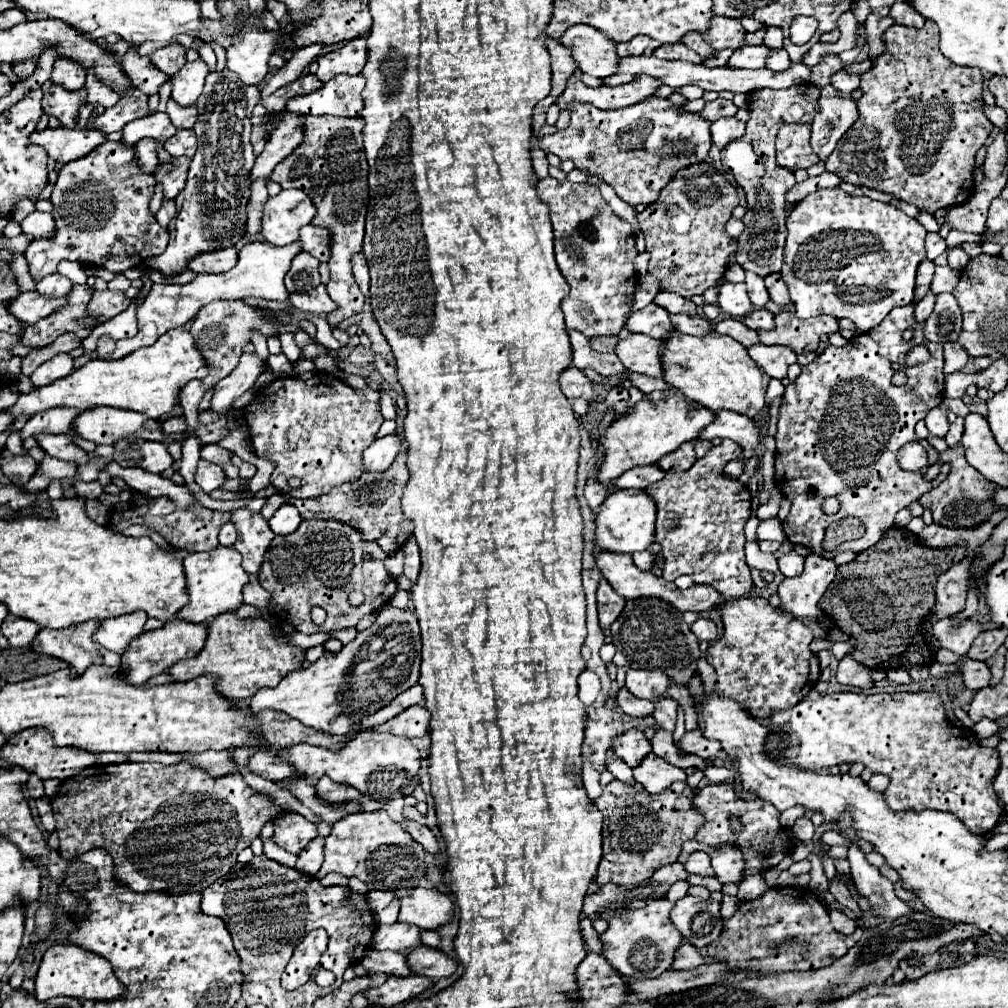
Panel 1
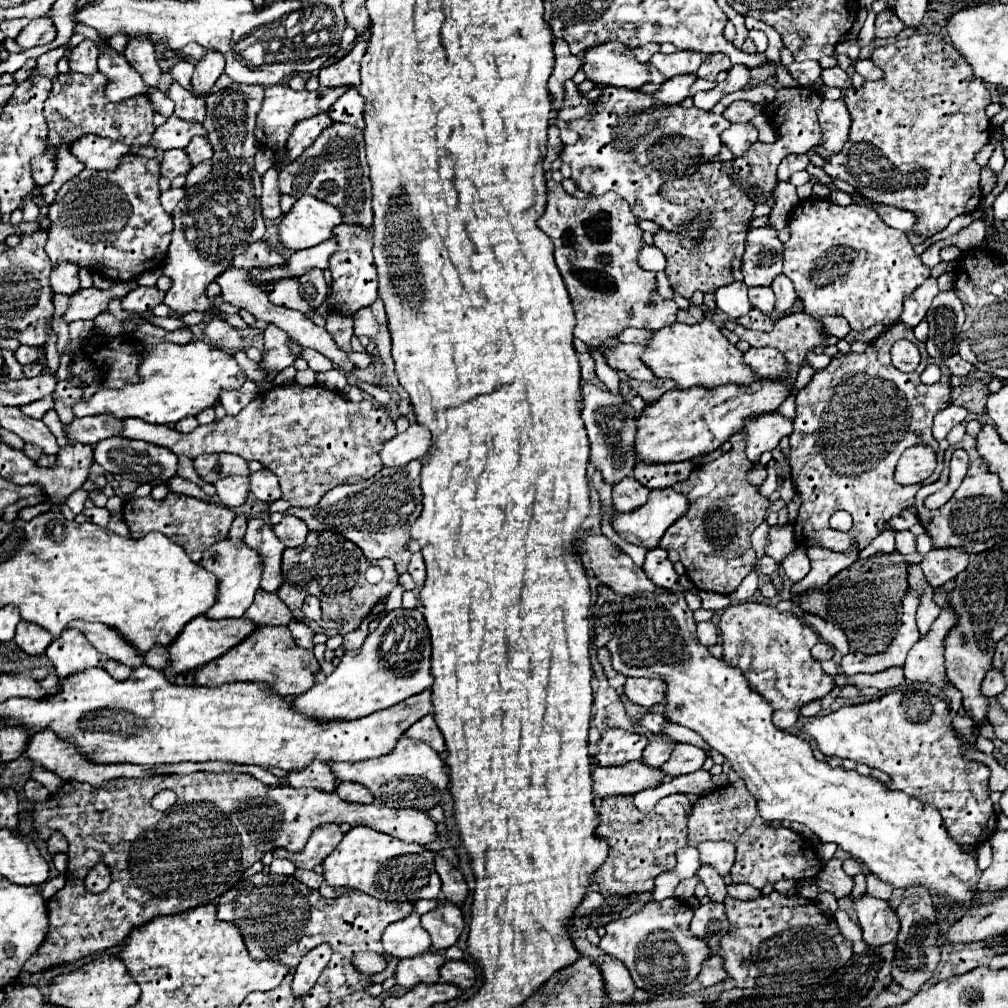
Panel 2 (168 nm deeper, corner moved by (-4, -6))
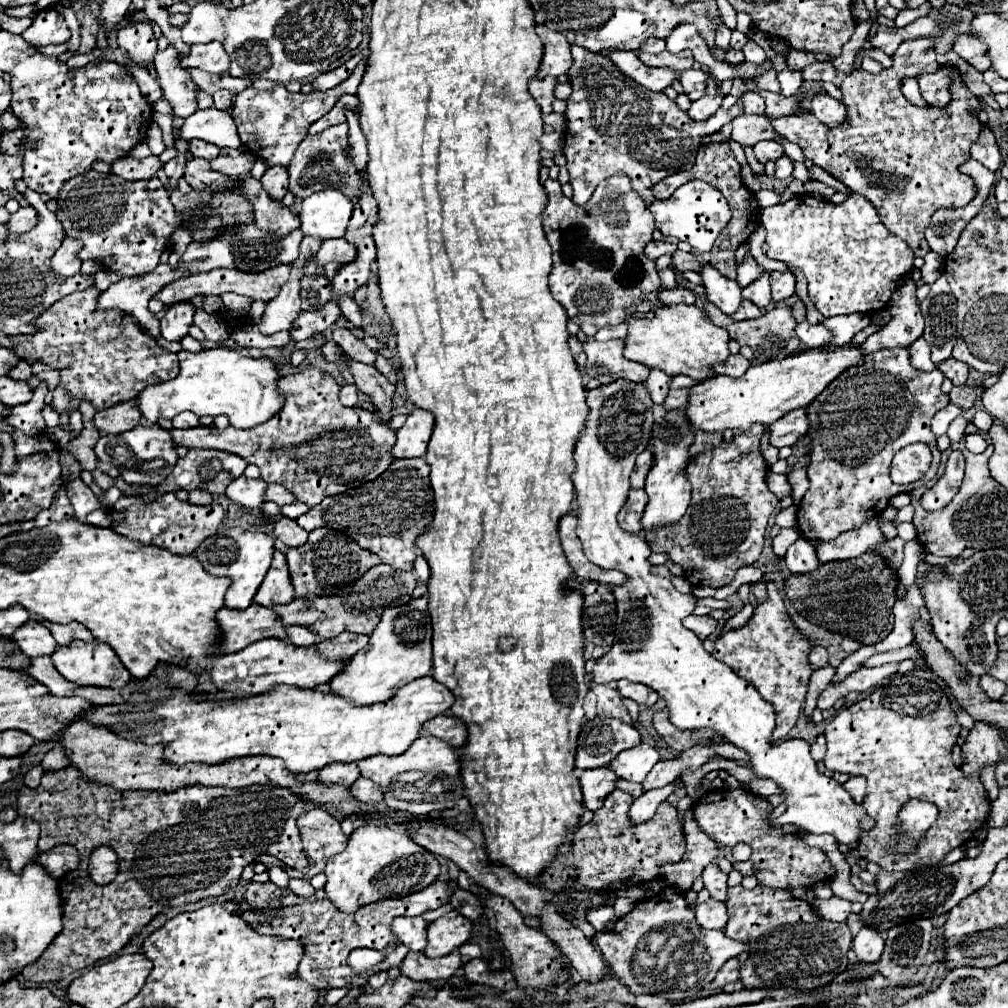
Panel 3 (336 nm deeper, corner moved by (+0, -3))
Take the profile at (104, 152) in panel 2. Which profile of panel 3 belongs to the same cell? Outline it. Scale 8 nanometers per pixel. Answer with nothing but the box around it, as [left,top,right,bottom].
[111,156,163,180]

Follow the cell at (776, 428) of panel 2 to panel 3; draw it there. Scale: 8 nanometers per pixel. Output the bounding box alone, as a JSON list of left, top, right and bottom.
[769,408,809,448]

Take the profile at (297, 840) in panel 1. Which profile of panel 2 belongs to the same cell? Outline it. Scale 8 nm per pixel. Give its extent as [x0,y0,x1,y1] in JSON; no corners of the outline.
[273,823,343,869]

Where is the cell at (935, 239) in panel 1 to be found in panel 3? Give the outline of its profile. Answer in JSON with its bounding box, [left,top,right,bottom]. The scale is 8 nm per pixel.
[925,194,987,256]

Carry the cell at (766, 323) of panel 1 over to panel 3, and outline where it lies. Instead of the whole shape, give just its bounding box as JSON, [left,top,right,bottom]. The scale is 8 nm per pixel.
[731,300,763,320]

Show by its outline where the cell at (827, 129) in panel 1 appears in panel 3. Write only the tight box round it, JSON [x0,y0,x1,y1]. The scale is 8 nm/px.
[811,94,847,128]

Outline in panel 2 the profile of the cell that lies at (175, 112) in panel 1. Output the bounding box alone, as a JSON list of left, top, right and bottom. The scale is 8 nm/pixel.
[167,81,205,123]

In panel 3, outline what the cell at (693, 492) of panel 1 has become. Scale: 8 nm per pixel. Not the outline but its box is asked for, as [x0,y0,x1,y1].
[645,424,779,588]

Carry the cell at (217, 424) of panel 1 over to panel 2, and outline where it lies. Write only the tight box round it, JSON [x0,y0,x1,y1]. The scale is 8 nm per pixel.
[121,385,397,507]

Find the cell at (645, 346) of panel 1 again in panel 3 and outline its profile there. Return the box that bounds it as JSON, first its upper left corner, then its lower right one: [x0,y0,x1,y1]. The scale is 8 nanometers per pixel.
[585,340,649,384]

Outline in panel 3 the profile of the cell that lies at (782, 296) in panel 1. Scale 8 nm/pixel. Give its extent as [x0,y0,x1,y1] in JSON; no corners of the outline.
[771,272,795,302]

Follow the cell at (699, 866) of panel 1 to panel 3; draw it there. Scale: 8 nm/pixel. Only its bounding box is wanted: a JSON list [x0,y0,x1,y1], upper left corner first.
[703,862,727,902]

